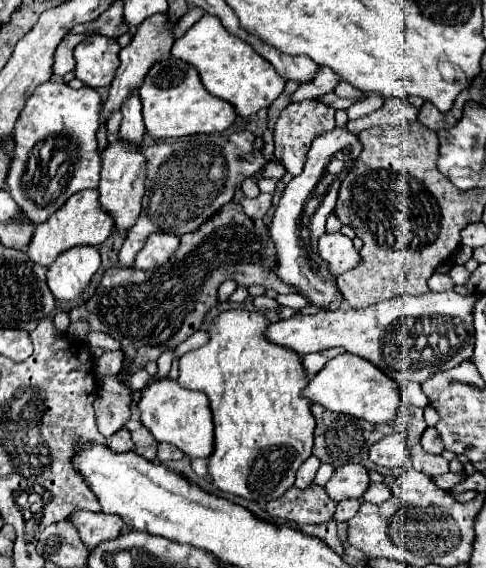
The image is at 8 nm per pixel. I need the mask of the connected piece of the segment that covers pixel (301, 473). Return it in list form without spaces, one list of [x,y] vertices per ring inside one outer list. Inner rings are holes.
[[[311,455],[301,467],[299,467],[299,471],[297,471],[297,481],[295,481],[295,487],[299,487],[299,489],[305,489],[305,487],[309,487],[311,483],[313,483],[313,479],[315,479],[315,473],[317,473],[317,469],[319,469],[319,461],[315,459],[315,455]]]

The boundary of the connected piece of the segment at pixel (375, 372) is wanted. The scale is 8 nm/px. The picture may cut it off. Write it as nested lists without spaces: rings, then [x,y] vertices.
[[[341,353],[329,359],[329,363],[325,363],[325,367],[309,381],[303,395],[311,403],[319,403],[329,411],[367,419],[373,425],[391,421],[401,405],[399,385],[385,373],[381,373],[377,367],[373,367],[373,363],[353,353]]]

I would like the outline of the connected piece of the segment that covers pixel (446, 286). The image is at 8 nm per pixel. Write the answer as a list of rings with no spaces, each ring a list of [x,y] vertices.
[[[433,273],[433,277],[429,277],[431,291],[449,291],[453,287],[455,287],[455,283],[451,281],[451,277],[447,273]]]

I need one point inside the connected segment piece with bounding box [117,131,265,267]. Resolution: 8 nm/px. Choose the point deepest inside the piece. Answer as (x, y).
(187, 181)

